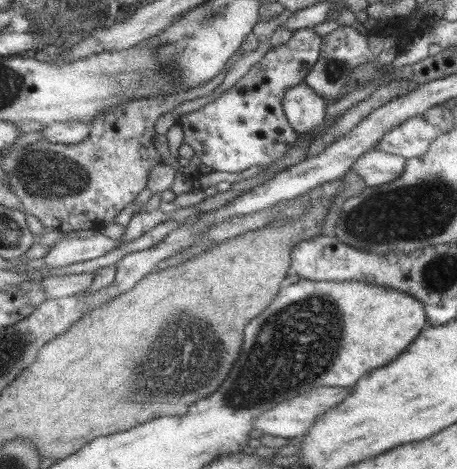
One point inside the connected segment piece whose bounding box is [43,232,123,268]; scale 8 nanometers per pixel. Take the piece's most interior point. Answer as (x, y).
(65, 251)

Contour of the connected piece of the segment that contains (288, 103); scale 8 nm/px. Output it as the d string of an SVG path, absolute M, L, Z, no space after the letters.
M303 83L285 91L282 109L296 135L314 130L326 118L324 98Z

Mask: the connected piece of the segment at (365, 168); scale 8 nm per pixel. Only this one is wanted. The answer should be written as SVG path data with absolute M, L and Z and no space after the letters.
M369 150L360 154L350 169L363 180L366 186L379 186L395 180L403 172L405 158L387 154L380 150Z

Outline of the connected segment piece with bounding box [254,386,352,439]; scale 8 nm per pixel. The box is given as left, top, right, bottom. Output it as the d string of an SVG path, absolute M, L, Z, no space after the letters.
M316 386L310 388L303 394L297 394L283 403L279 403L273 408L261 413L258 418L254 420L254 428L261 430L262 434L270 434L271 436L280 436L281 438L297 438L302 437L307 430L310 430L314 422L323 417L330 409L335 409L347 394L350 393L352 387L334 387L334 386Z

